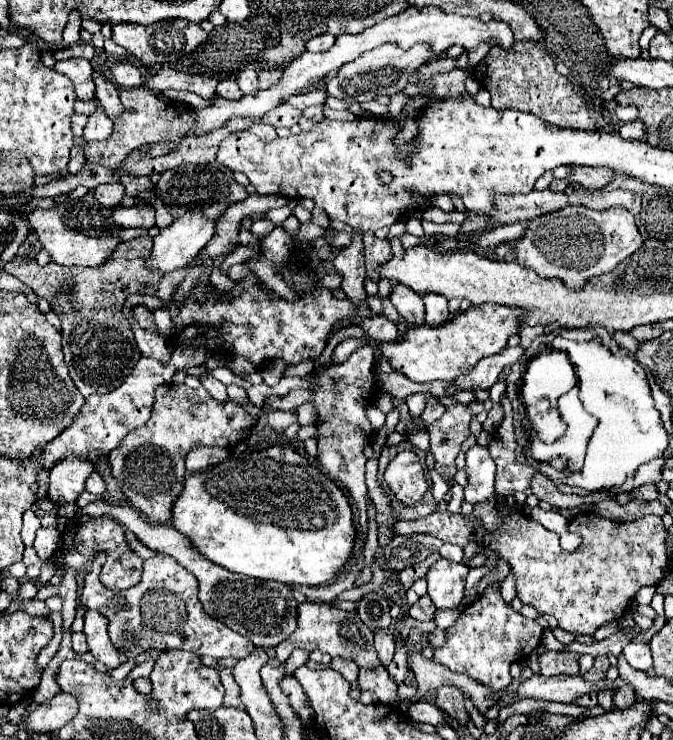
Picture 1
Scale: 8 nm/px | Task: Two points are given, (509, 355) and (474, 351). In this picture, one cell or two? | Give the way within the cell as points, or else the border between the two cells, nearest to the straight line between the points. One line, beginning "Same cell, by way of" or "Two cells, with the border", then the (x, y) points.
Two cells, with the border (448, 382), (470, 371), (481, 359), (500, 353), (505, 347), (508, 347)

